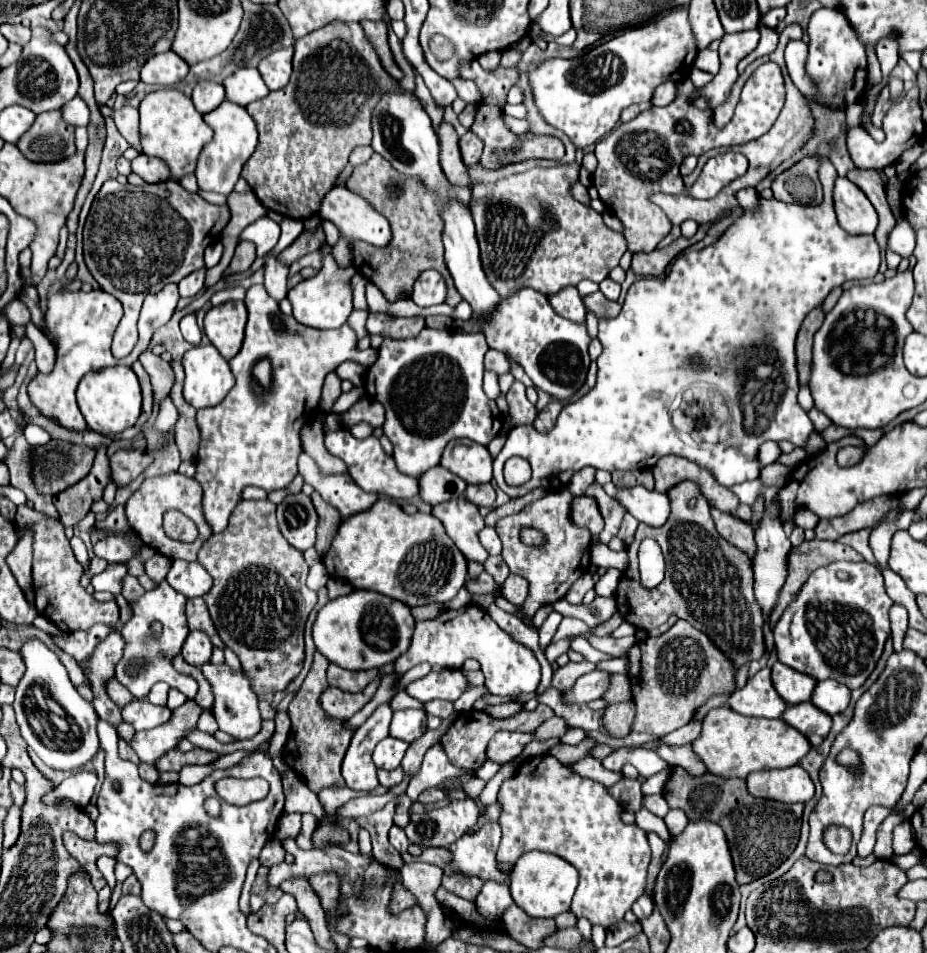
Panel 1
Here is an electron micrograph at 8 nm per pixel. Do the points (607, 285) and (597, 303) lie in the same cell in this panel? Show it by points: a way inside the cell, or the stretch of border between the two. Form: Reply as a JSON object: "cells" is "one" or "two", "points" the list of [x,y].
{"cells":"two","points":[[600,290],[603,292],[603,295],[605,295],[605,297],[608,297],[611,301],[617,302]]}

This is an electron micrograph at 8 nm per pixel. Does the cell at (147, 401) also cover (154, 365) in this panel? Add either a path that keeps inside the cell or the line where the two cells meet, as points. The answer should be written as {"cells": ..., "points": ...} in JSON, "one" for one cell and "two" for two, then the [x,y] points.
{"cells":"two","points":[[138,360],[141,361],[143,367],[145,368],[145,371],[147,371],[147,373],[151,377],[154,398],[156,400]]}

